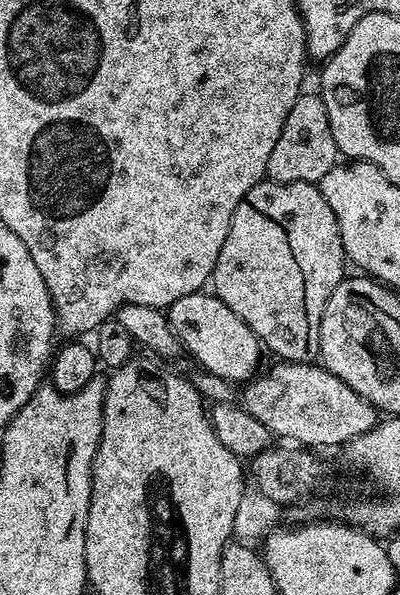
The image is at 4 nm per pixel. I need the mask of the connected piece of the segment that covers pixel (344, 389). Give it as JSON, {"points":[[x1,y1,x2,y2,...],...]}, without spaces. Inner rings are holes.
{"points":[[275,361,275,364,267,372,265,371,256,374,242,388,241,406,250,415,257,417,257,421,261,421,261,425,265,425,265,429,269,429,272,436,279,438,280,435,283,438,280,440,290,441,292,444,302,445,307,449,320,449,319,447,335,447,338,443,339,446,345,445,353,437,361,433,369,433,369,429,375,427,377,412,374,405,365,401,365,397,353,393,353,389,349,389,349,385,341,381,341,377,333,377,333,373,329,373,327,368,318,362]]}

